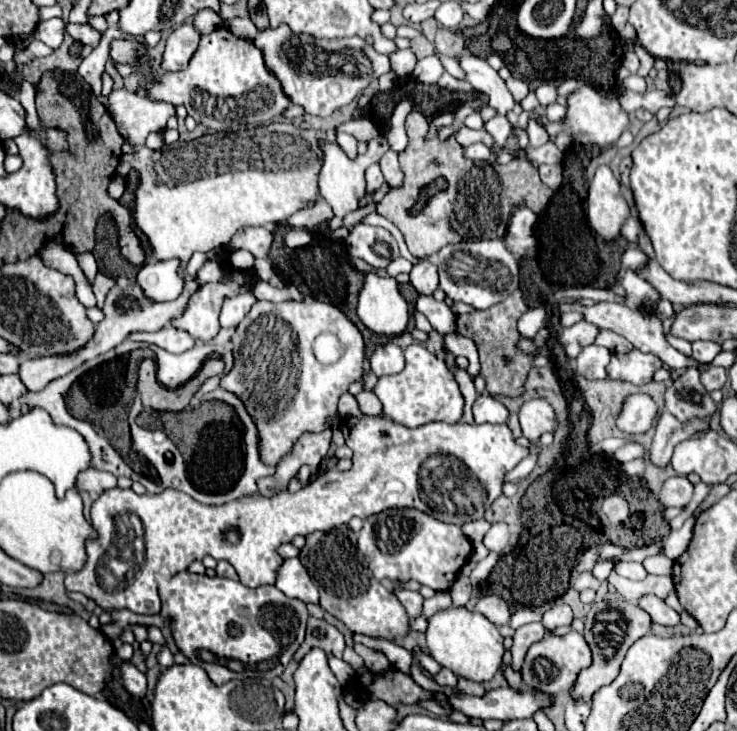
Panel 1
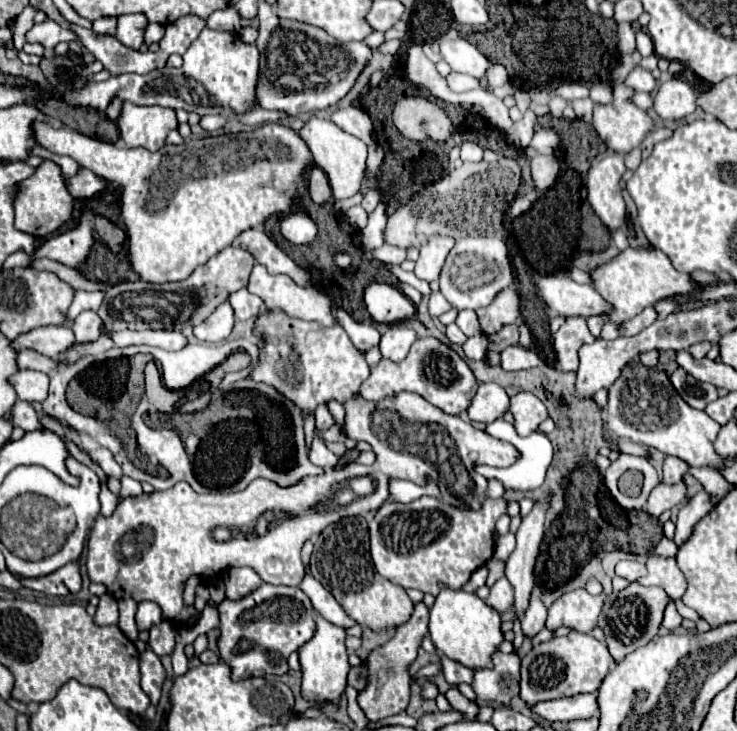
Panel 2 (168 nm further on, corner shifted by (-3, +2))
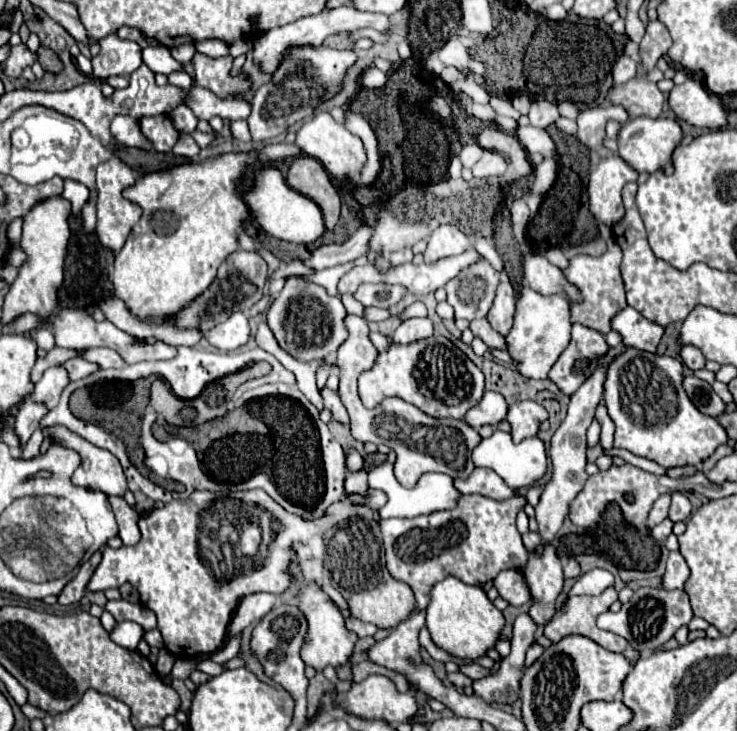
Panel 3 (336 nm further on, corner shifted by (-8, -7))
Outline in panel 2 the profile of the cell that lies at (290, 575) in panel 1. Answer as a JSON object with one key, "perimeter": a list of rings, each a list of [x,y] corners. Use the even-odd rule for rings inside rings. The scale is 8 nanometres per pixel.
{"perimeter":[[[306,574],[300,582],[300,588],[306,592],[306,596],[310,598],[314,610],[326,618],[328,622],[336,624],[336,626],[342,626],[342,628],[348,628],[348,626],[354,626],[356,622],[352,618],[348,618],[348,614],[340,608],[340,604],[334,600],[334,596],[316,580],[312,578],[310,574]]]}

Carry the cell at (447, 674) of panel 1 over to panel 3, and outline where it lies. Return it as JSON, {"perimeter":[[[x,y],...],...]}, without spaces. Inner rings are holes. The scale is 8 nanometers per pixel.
{"perimeter":[[[497,659],[491,669],[485,669],[485,667],[481,667],[481,665],[465,665],[465,667],[461,667],[461,671],[463,671],[467,677],[471,677],[471,679],[483,679],[483,677],[495,675],[495,673],[499,671],[499,665],[501,665],[501,661]]]}

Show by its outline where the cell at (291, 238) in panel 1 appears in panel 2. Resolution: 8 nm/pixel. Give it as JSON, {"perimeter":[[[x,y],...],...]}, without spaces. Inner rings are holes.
{"perimeter":[[[288,214],[280,224],[282,236],[292,244],[308,244],[316,236],[316,226],[306,214]]]}

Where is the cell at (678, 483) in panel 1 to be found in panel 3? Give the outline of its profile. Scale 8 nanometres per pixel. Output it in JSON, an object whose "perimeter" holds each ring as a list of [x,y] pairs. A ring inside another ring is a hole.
{"perimeter":[[[663,495],[663,497],[659,497],[659,499],[653,503],[653,509],[651,509],[649,519],[647,519],[649,529],[653,529],[657,523],[661,523],[661,521],[667,517],[669,505],[671,505],[671,495]]]}

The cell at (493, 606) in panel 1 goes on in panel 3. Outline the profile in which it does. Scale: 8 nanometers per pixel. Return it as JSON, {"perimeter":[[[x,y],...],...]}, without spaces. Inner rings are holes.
{"perimeter":[[[507,569],[507,571],[499,573],[493,583],[495,583],[495,589],[499,591],[499,595],[515,607],[531,601],[529,585],[519,569]]]}

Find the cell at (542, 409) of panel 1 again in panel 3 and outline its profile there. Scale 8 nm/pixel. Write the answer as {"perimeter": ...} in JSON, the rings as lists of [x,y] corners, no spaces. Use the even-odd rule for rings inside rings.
{"perimeter":[[[517,401],[507,411],[507,421],[511,423],[511,439],[515,443],[535,437],[539,423],[547,419],[547,409],[535,401]]]}

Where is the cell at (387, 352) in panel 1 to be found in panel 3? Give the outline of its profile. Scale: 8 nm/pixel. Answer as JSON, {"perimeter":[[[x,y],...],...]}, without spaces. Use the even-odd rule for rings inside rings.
{"perimeter":[[[413,317],[413,319],[401,321],[401,325],[393,333],[393,341],[411,343],[431,335],[433,335],[433,321],[429,317]]]}

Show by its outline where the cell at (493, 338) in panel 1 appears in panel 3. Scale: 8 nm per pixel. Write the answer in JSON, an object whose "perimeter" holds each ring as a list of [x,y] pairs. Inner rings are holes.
{"perimeter":[[[501,281],[497,285],[495,301],[493,301],[493,307],[487,315],[487,321],[491,323],[491,327],[495,331],[499,331],[501,335],[507,335],[511,329],[513,315],[515,315],[515,291],[509,281]]]}

